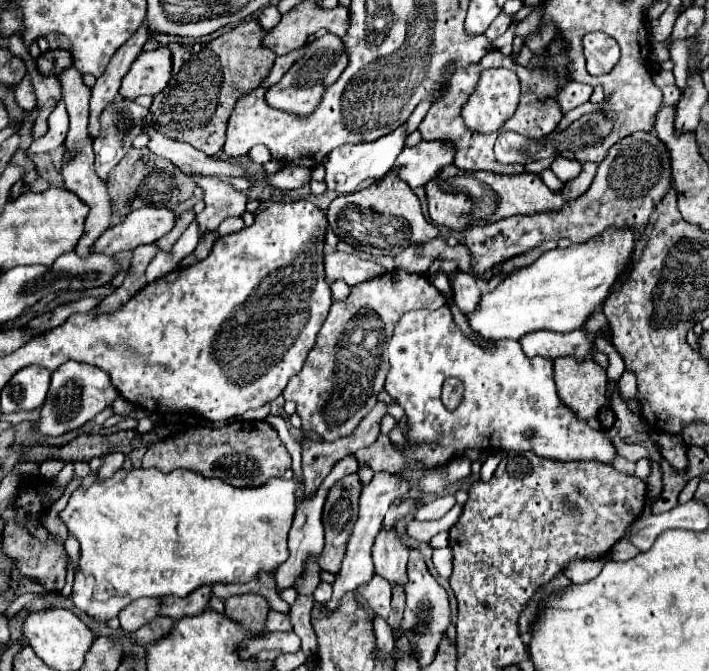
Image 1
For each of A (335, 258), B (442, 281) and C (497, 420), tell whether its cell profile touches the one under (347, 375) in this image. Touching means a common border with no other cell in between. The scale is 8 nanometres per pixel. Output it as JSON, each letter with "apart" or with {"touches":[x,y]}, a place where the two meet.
{"A":{"touches":[368,279]},"B":{"touches":[437,288]},"C":{"touches":[393,332]}}

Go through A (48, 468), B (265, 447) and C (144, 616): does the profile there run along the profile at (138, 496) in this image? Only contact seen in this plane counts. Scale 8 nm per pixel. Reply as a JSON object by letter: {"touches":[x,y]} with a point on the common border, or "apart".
{"A":"apart","B":{"touches":[210,477]},"C":{"touches":[137,599]}}

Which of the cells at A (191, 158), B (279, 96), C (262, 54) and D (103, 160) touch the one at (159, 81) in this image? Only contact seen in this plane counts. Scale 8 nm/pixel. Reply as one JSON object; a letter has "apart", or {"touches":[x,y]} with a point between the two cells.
{"A":"apart","B":"apart","C":{"touches":[171,71]},"D":{"touches":[125,98]}}

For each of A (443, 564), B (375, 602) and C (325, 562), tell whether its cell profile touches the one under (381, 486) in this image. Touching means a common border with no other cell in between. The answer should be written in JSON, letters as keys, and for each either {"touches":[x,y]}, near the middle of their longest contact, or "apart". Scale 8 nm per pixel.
{"A":"apart","B":{"touches":[363,584]},"C":{"touches":[351,530]}}

